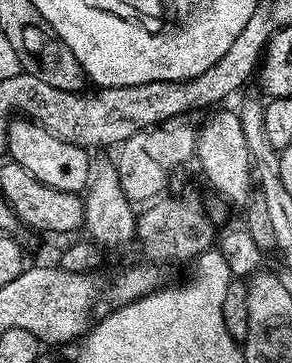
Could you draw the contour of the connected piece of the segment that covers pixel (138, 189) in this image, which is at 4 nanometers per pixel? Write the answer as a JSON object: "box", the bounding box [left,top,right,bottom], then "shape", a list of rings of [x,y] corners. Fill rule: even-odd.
{"box":[114,114,199,203],"shape":[[[195,114],[177,115],[163,124],[133,134],[119,146],[114,166],[126,197],[133,203],[157,198],[168,183],[170,175],[184,163],[192,161],[196,151],[199,118]]]}

